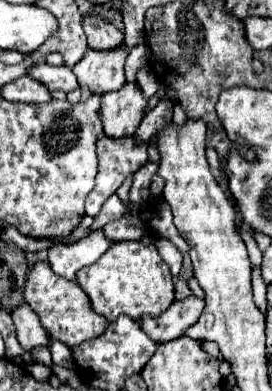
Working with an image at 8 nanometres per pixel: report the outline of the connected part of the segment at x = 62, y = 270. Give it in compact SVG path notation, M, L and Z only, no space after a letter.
M94 230L92 234L74 244L54 246L52 250L48 250L48 262L52 264L52 270L58 276L74 280L76 272L84 266L94 264L110 248L112 242L114 240L106 238L104 230Z

